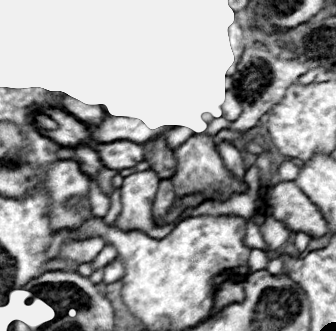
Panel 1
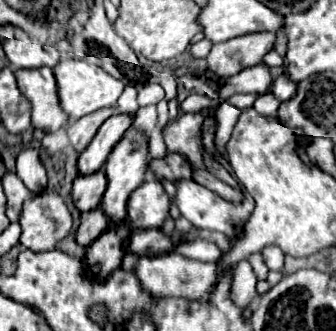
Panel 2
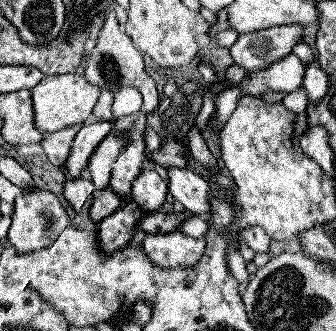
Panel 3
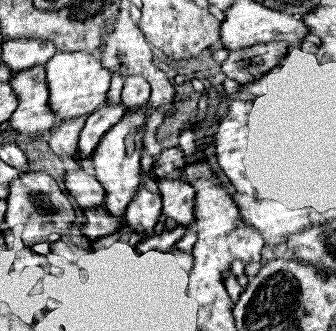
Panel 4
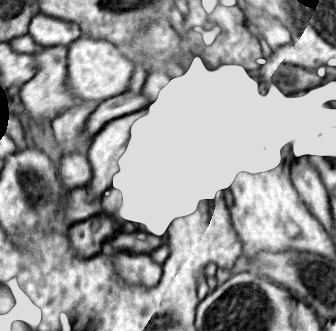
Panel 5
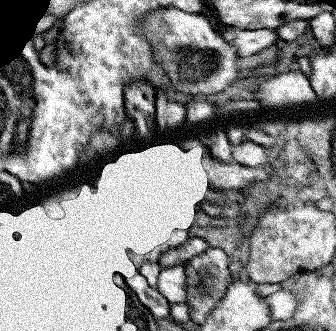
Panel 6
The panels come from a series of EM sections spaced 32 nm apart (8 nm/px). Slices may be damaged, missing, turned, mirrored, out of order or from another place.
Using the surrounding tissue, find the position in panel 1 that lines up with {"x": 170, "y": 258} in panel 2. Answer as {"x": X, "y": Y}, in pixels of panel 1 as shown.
{"x": 85, "y": 183}

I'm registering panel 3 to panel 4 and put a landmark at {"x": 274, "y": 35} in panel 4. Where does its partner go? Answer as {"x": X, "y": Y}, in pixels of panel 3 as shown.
{"x": 291, "y": 18}

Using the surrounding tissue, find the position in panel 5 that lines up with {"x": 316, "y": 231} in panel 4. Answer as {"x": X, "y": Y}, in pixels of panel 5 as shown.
{"x": 295, "y": 259}

